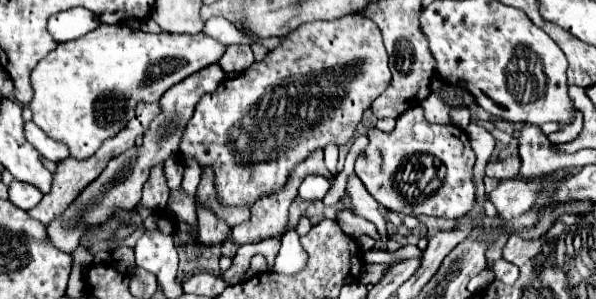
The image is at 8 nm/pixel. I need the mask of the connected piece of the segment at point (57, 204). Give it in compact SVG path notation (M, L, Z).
M138 103L134 119L130 119L130 123L128 123L116 137L104 141L102 147L100 147L92 157L82 159L82 161L68 157L68 159L64 159L62 163L56 163L56 171L52 173L52 175L54 175L54 177L52 177L54 183L52 183L50 195L44 195L44 199L42 199L36 207L32 207L32 211L30 211L28 215L34 217L34 219L38 219L38 221L44 223L44 225L52 223L52 219L58 219L58 215L62 215L62 211L66 211L66 207L70 207L70 203L102 173L102 169L106 167L106 163L108 163L112 157L116 157L116 155L120 155L122 151L134 147L134 139L140 137L140 135L144 135L146 127L158 117L158 111L160 111L160 103Z

